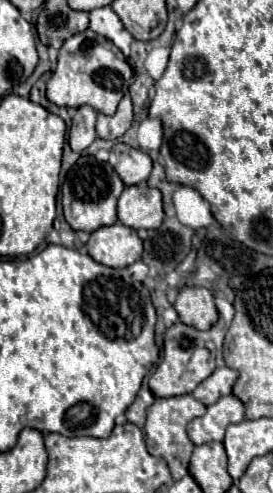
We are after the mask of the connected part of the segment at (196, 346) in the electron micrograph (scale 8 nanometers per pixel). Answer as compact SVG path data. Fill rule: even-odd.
M177 321L165 331L165 343L163 343L163 361L159 363L157 371L149 379L149 389L155 397L175 397L191 393L201 381L205 381L215 371L215 357L205 347L209 341L209 335L203 331L197 331L193 327L183 325Z

